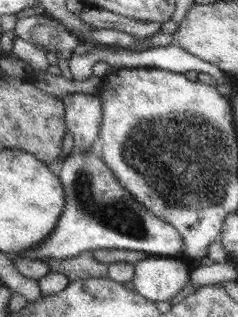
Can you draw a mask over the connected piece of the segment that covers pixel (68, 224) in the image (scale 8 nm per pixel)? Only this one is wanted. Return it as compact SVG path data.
M97 146L85 151L74 148L72 153L66 157L63 156L58 177L65 189L65 208L55 230L48 236L48 240L44 240L44 243L36 248L36 250L39 249L39 260L43 260L45 257L67 258L68 256L77 256L81 252L101 249L137 250L137 252L155 254L157 257L184 257L182 236L173 226L155 216L128 194L125 187L116 179L113 171L99 156Z

